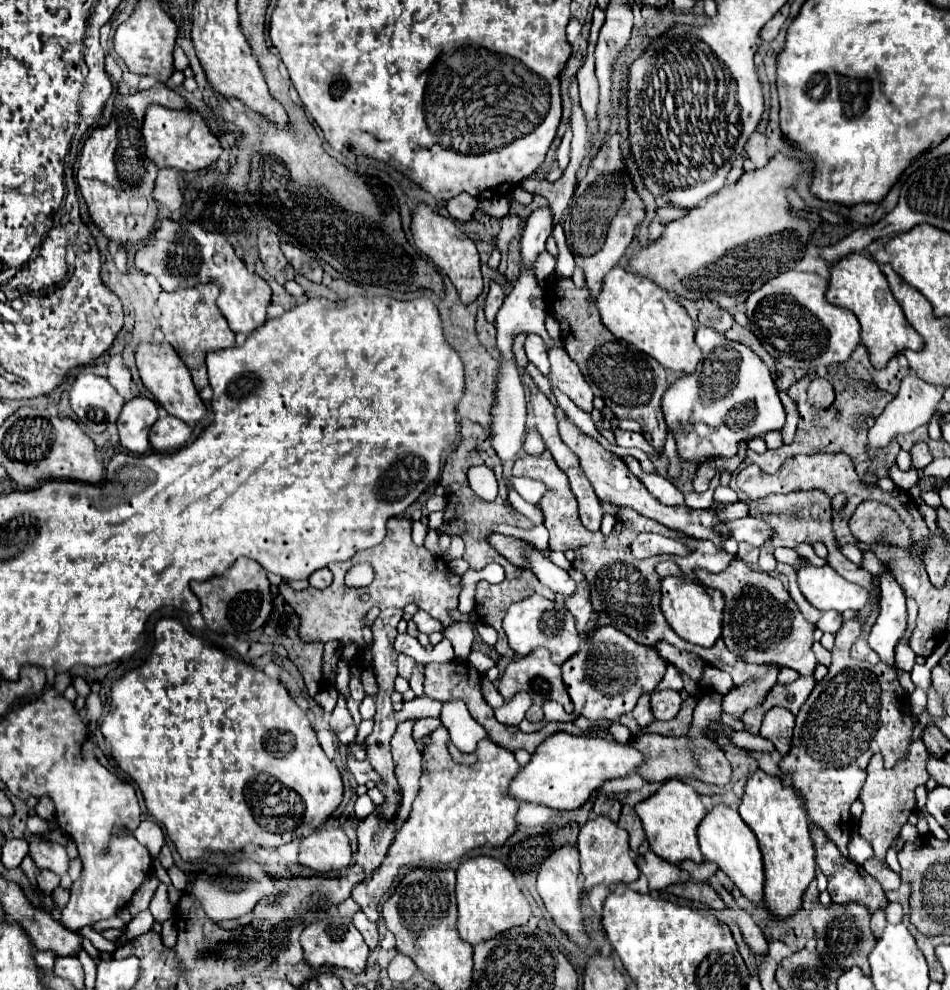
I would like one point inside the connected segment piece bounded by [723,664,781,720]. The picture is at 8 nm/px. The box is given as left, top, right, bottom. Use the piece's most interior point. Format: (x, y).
(747, 695)

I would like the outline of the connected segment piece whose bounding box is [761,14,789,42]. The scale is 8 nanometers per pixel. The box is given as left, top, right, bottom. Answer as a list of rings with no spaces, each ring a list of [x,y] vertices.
[[[783,14],[783,18],[771,18],[763,28],[761,28],[761,40],[773,40],[777,34],[779,34],[779,30],[781,30],[781,26],[783,26],[783,22],[787,20],[787,16],[789,14]]]

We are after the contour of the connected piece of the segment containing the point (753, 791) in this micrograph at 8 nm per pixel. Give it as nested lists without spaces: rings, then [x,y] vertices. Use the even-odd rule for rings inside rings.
[[[757,770],[747,780],[739,814],[745,820],[745,824],[755,832],[759,848],[763,852],[765,906],[771,914],[785,920],[801,908],[803,894],[815,878],[813,842],[809,838],[805,804],[803,800],[799,800],[791,786],[783,786],[779,778],[771,778],[763,770]]]

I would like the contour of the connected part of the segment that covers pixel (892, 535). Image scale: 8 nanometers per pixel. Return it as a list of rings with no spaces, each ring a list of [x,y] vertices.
[[[867,500],[857,506],[849,520],[853,536],[863,544],[899,544],[909,548],[909,528],[897,518],[895,510]]]

